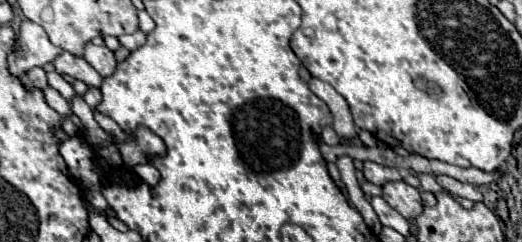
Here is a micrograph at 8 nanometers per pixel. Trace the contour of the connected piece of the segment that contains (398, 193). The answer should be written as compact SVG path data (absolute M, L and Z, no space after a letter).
M403 180L387 182L383 186L383 198L391 208L395 208L407 220L415 220L423 212L419 190L405 184Z

